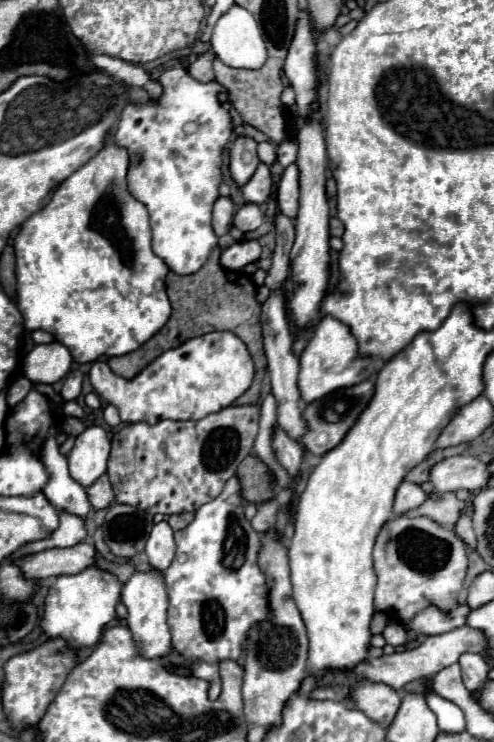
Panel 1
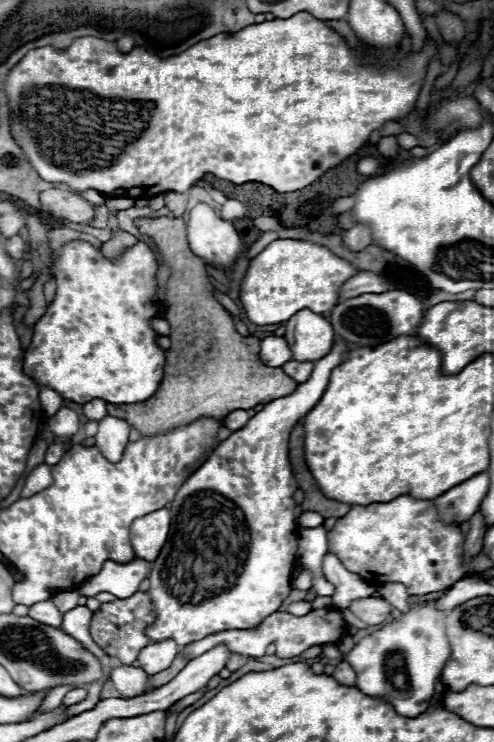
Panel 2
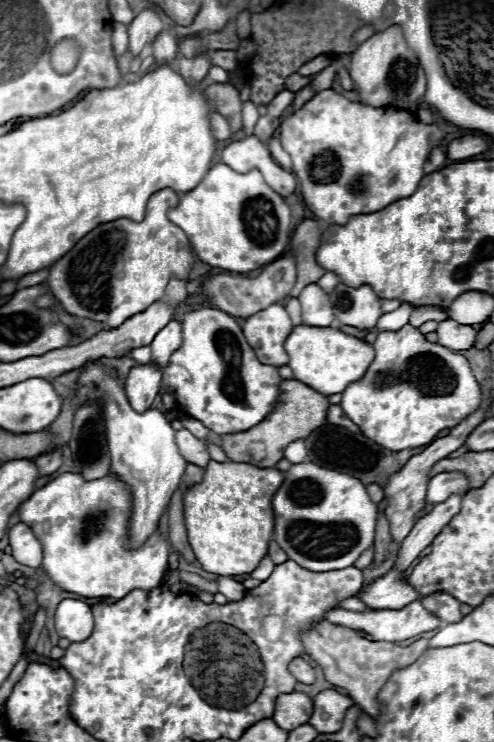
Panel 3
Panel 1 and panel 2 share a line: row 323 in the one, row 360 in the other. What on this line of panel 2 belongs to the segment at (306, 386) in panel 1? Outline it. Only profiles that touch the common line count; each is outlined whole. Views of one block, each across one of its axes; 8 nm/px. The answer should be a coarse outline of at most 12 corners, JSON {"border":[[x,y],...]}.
{"border":[[350,346],[180,486],[150,570],[152,642],[282,606],[294,424]]}

